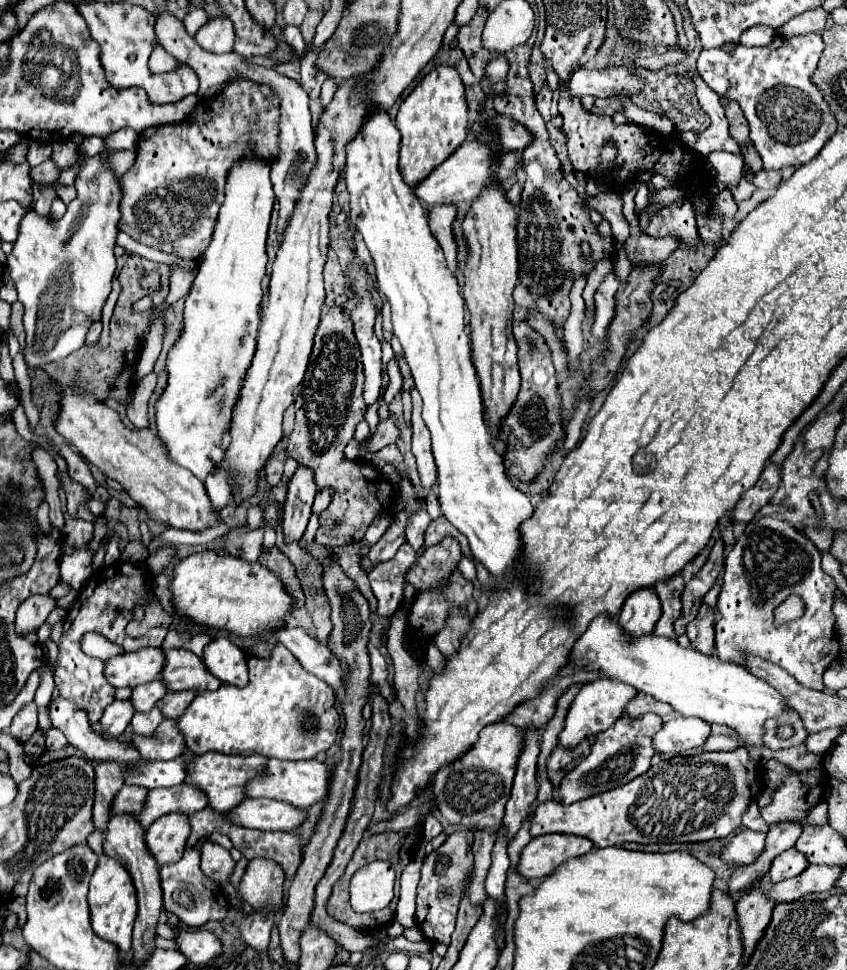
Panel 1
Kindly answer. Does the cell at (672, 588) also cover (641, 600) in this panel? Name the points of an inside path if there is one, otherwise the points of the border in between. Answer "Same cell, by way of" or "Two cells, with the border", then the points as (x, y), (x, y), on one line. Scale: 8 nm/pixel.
Two cells, with the border (653, 632), (654, 627), (656, 626), (656, 623), (658, 622), (658, 619), (660, 619), (662, 614), (662, 606), (660, 600), (658, 599), (655, 588)

